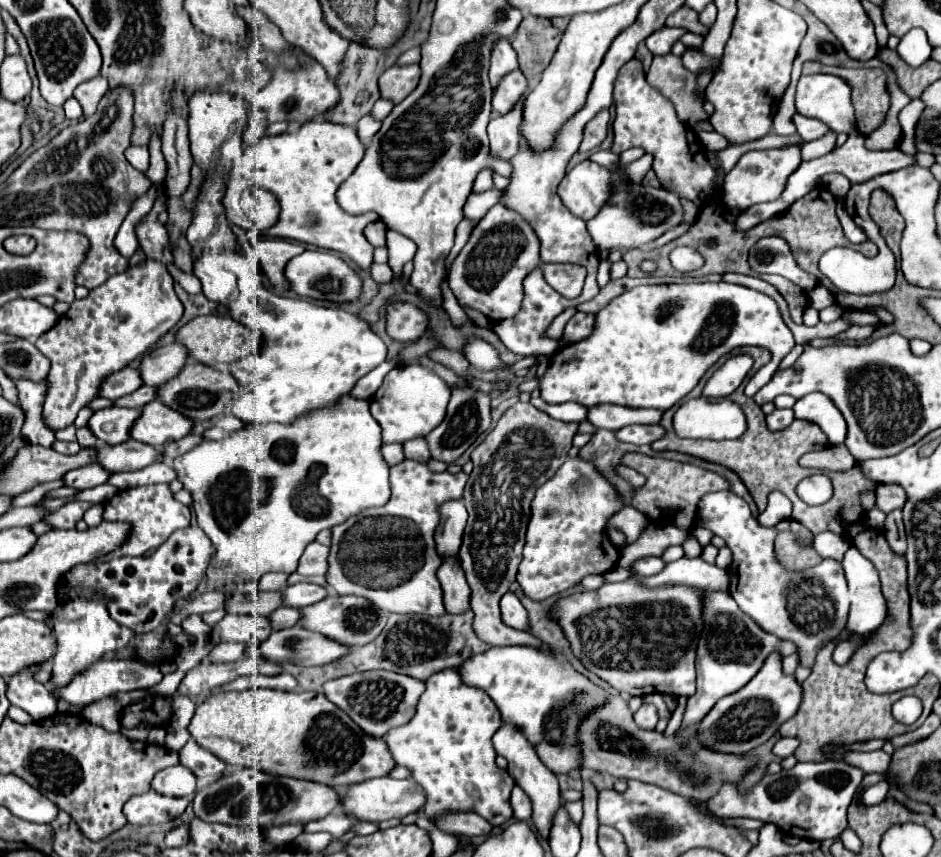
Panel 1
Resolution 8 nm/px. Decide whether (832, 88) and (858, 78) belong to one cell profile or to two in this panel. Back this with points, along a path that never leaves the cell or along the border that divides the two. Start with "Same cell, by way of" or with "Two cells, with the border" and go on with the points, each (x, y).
Two cells, with the border (803, 76), (816, 75), (835, 77), (843, 79), (844, 81), (846, 81), (846, 83), (850, 84), (854, 112), (854, 129)

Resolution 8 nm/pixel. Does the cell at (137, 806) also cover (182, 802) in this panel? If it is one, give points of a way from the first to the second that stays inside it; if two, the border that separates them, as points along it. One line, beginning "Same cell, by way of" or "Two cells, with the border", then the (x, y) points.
Same cell, by way of (167, 803)

